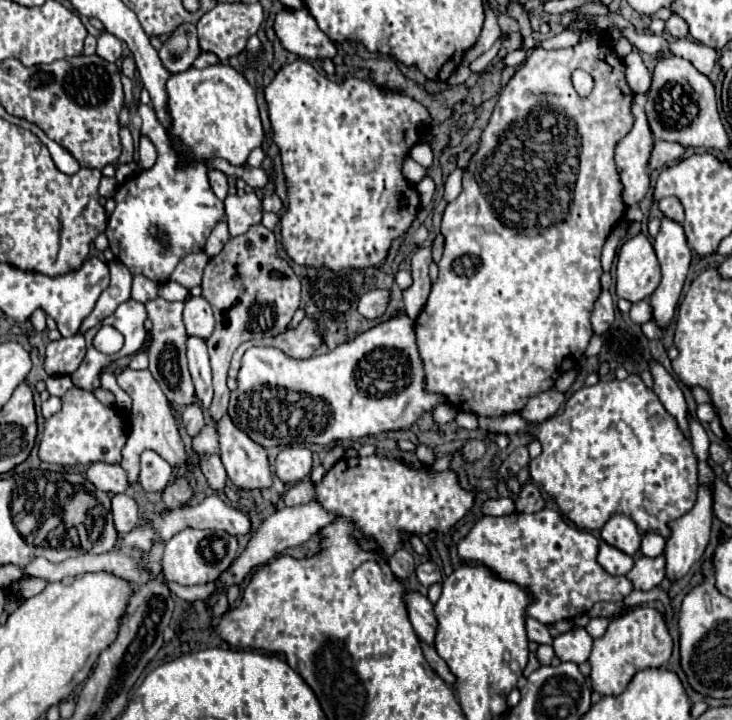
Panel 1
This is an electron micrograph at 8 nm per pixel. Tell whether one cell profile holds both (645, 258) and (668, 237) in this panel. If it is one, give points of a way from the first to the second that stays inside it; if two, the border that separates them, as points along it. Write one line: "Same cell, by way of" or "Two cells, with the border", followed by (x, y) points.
Two cells, with the border (649, 299), (661, 281), (660, 264), (658, 263), (658, 258), (656, 252), (654, 251), (653, 244)

